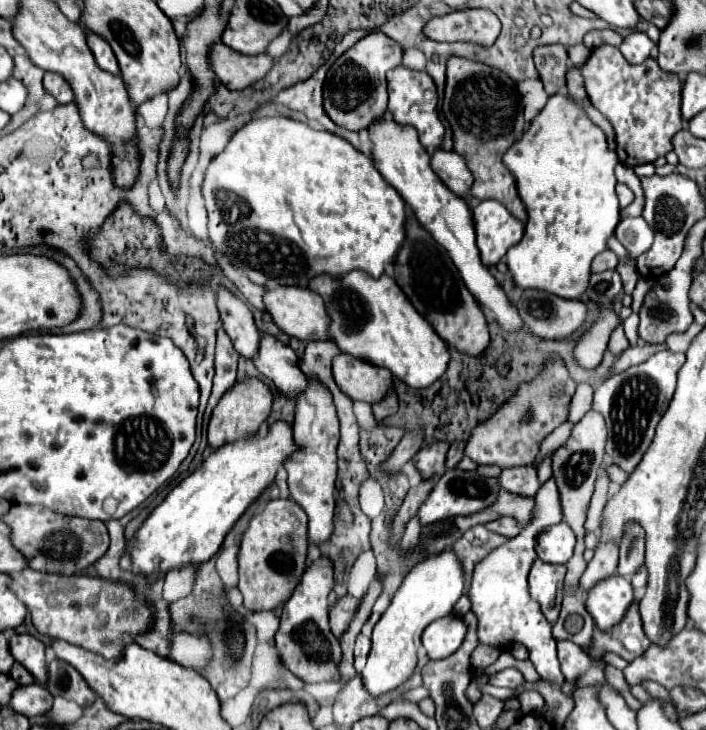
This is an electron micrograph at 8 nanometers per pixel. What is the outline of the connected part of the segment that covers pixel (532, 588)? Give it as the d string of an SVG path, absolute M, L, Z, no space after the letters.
M535 559L529 573L529 593L541 605L541 611L549 619L549 623L555 623L561 613L561 589L565 571L565 565L551 565Z

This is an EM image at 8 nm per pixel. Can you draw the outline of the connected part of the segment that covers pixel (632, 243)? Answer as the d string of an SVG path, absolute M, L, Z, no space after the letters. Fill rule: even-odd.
M623 217L615 229L615 237L625 245L633 259L637 259L653 243L653 231L643 217Z

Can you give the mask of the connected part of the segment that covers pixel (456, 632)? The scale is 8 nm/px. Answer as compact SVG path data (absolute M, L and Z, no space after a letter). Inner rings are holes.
M447 615L445 619L433 621L423 631L423 647L429 659L445 659L455 653L467 633L467 625L459 615Z

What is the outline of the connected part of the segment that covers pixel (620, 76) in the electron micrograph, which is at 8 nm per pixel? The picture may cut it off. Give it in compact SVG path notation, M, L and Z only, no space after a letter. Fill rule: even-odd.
M601 45L591 51L591 57L579 67L585 77L585 89L595 105L613 125L619 161L627 167L653 163L657 157L673 151L673 135L681 131L681 79L659 69L655 59L641 65L629 65L621 51L611 45Z

